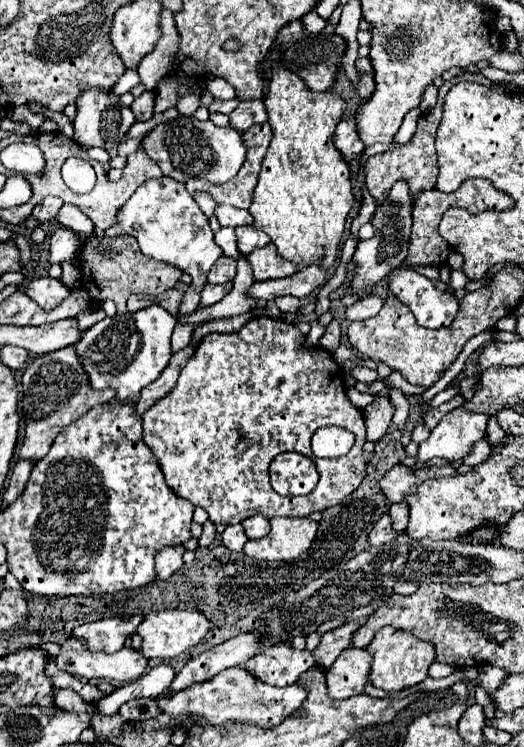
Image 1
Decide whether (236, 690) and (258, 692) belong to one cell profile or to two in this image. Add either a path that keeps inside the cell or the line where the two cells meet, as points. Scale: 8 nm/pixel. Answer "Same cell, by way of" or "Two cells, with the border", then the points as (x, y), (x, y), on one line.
Same cell, by way of (247, 692)

